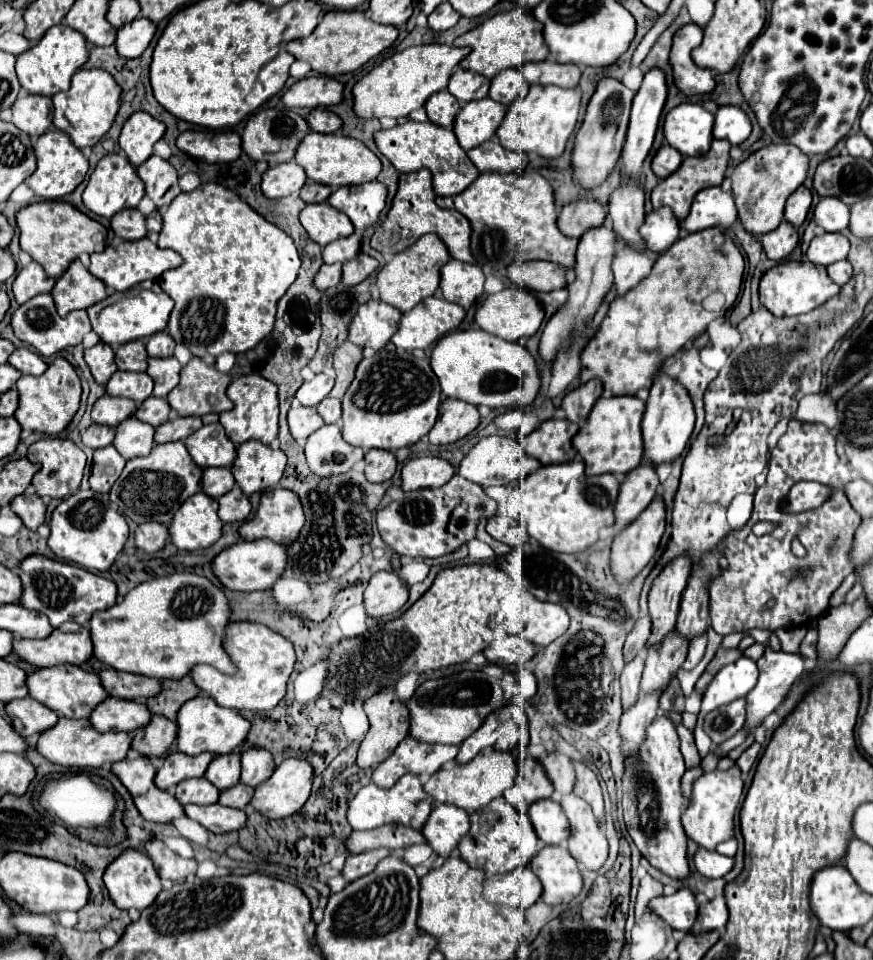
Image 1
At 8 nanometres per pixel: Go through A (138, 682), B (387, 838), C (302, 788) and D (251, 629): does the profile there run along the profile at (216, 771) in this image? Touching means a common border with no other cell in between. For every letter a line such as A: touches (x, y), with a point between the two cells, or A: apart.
A: apart
B: apart
C: apart
D: apart

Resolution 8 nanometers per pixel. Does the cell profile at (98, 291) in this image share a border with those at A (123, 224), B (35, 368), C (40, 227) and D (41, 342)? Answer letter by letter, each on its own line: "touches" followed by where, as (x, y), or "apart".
A: apart
B: apart
C: touches (67, 268)
D: touches (67, 312)

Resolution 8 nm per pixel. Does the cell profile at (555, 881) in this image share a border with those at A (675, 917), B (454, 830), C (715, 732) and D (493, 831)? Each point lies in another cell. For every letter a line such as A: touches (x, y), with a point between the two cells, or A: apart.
A: apart
B: apart
C: apart
D: touches (535, 855)

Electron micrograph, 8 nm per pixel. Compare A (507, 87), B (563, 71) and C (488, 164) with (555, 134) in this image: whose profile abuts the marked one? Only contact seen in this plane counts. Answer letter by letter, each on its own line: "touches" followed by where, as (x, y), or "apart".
A: touches (518, 99)
B: touches (555, 85)
C: touches (510, 149)

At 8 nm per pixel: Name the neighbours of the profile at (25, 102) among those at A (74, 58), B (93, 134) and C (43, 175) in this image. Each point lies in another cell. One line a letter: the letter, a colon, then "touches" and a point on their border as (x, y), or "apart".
A: touches (36, 93)
B: touches (52, 111)
C: touches (42, 133)

